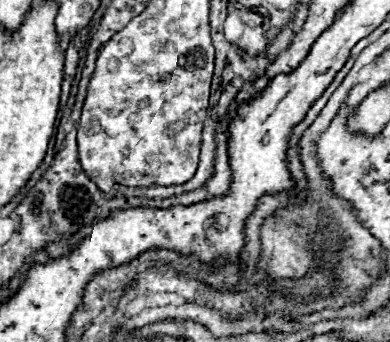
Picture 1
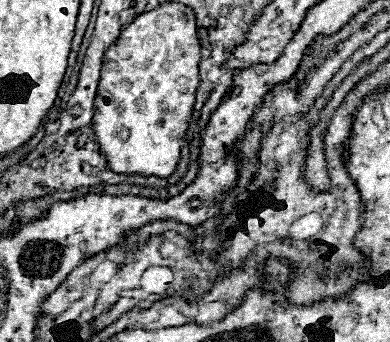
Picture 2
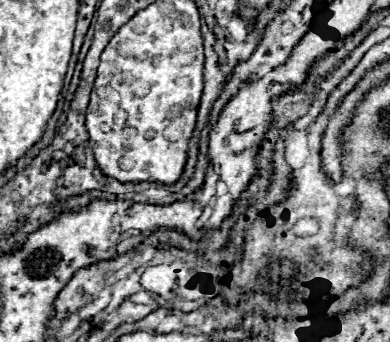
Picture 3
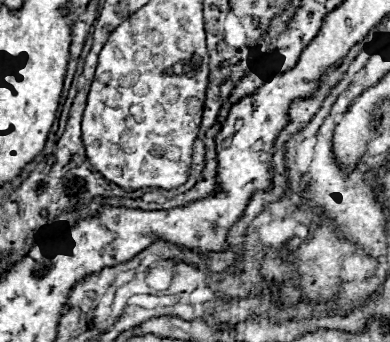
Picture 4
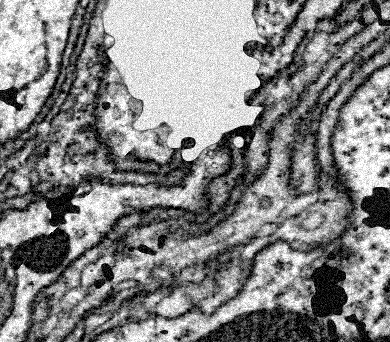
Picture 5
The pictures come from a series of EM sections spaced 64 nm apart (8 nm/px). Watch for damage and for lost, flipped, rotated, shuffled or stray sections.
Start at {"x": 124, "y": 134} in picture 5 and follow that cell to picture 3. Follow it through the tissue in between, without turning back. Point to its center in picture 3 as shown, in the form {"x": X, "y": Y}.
{"x": 143, "y": 110}

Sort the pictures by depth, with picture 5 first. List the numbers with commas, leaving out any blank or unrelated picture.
5, 2, 3, 4, 1

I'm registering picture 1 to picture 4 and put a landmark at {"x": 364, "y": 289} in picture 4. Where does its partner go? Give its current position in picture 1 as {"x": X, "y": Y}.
{"x": 367, "y": 281}

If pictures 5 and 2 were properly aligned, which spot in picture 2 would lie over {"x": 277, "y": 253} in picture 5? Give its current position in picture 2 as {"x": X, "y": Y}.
{"x": 272, "y": 258}

